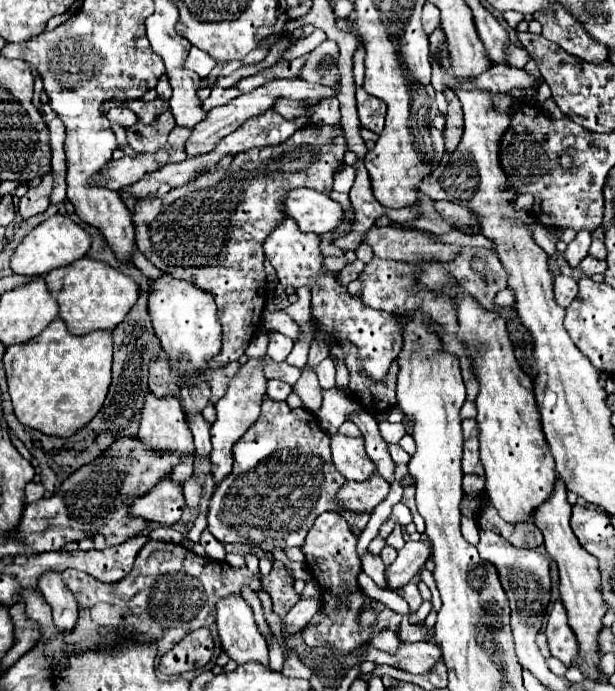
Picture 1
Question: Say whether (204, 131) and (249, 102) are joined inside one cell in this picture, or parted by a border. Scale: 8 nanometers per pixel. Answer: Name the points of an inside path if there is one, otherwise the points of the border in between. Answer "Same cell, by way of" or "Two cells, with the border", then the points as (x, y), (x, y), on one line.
Same cell, by way of (227, 120)

